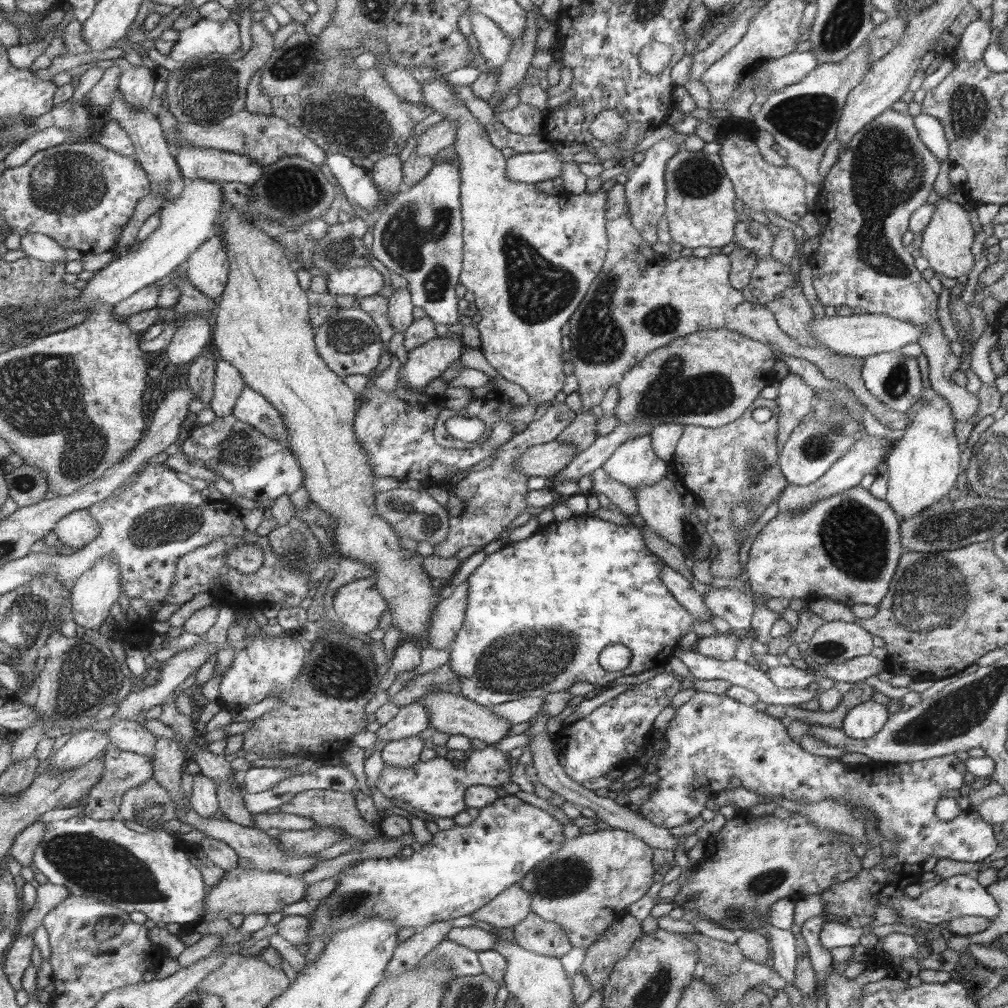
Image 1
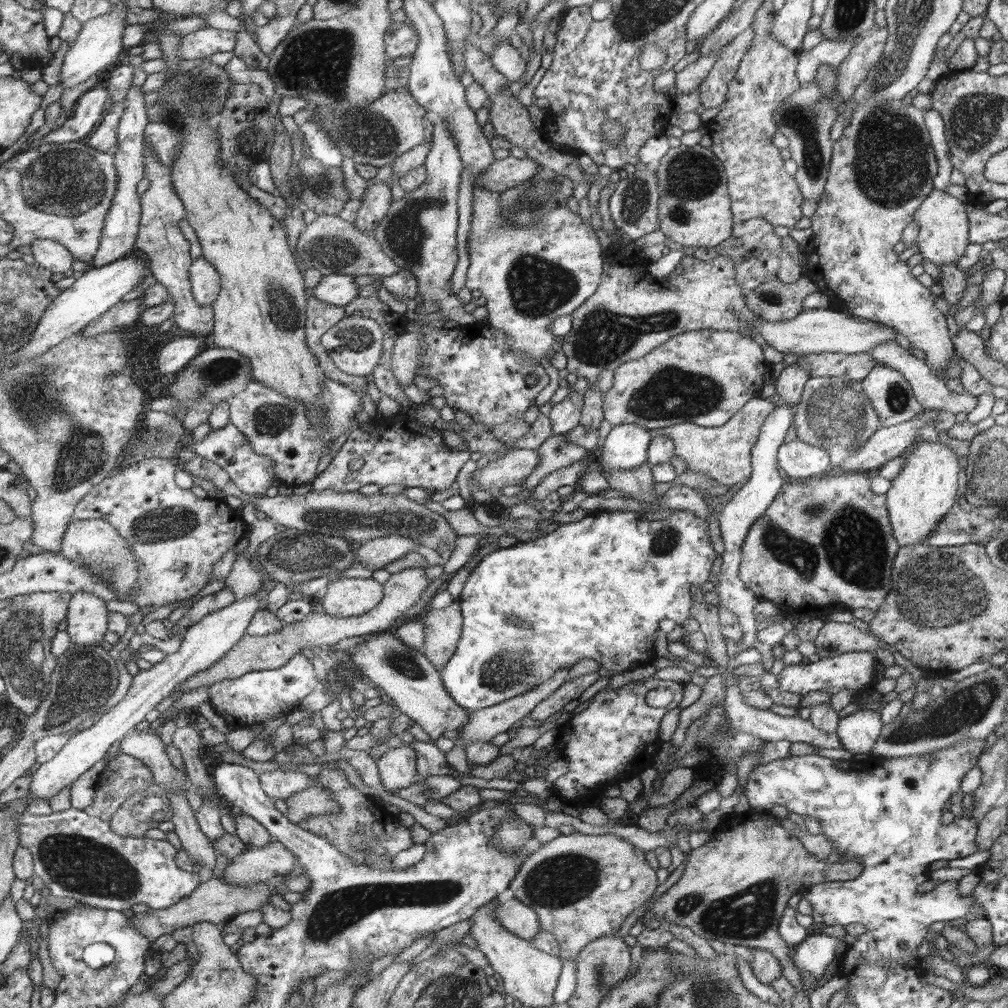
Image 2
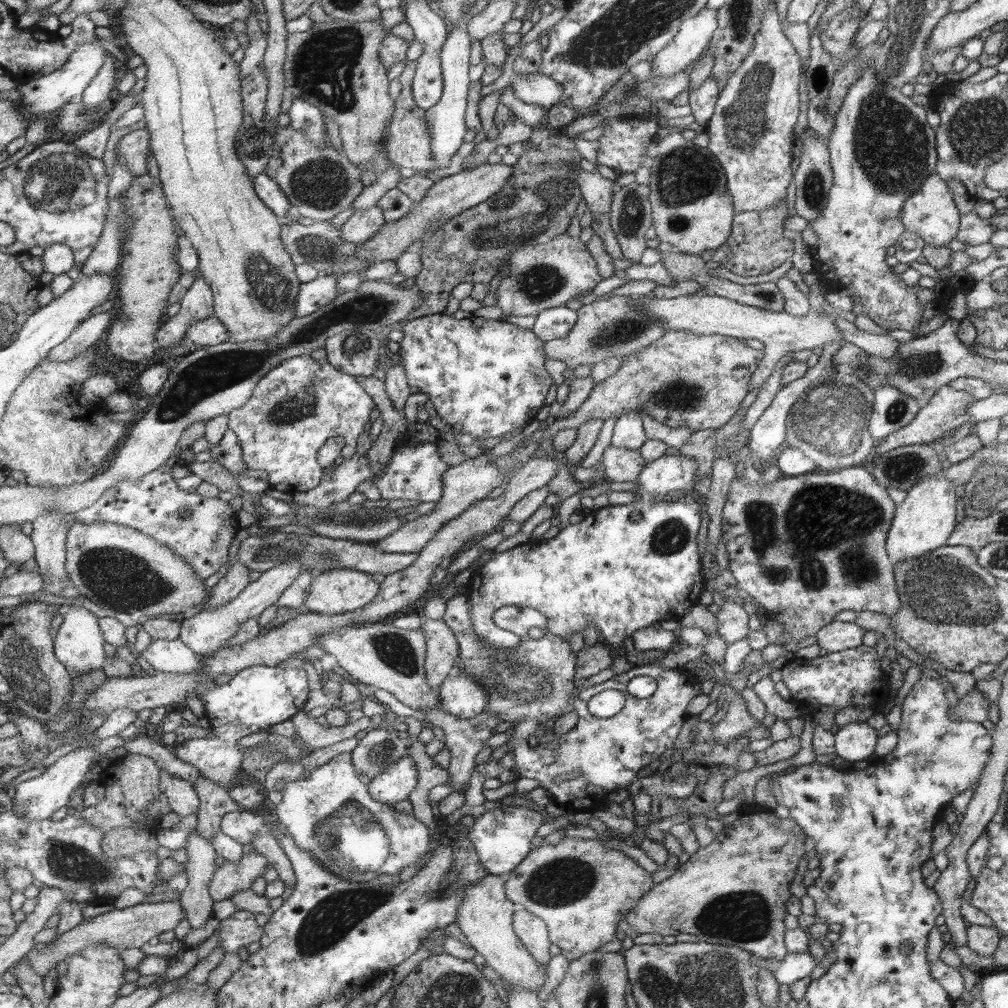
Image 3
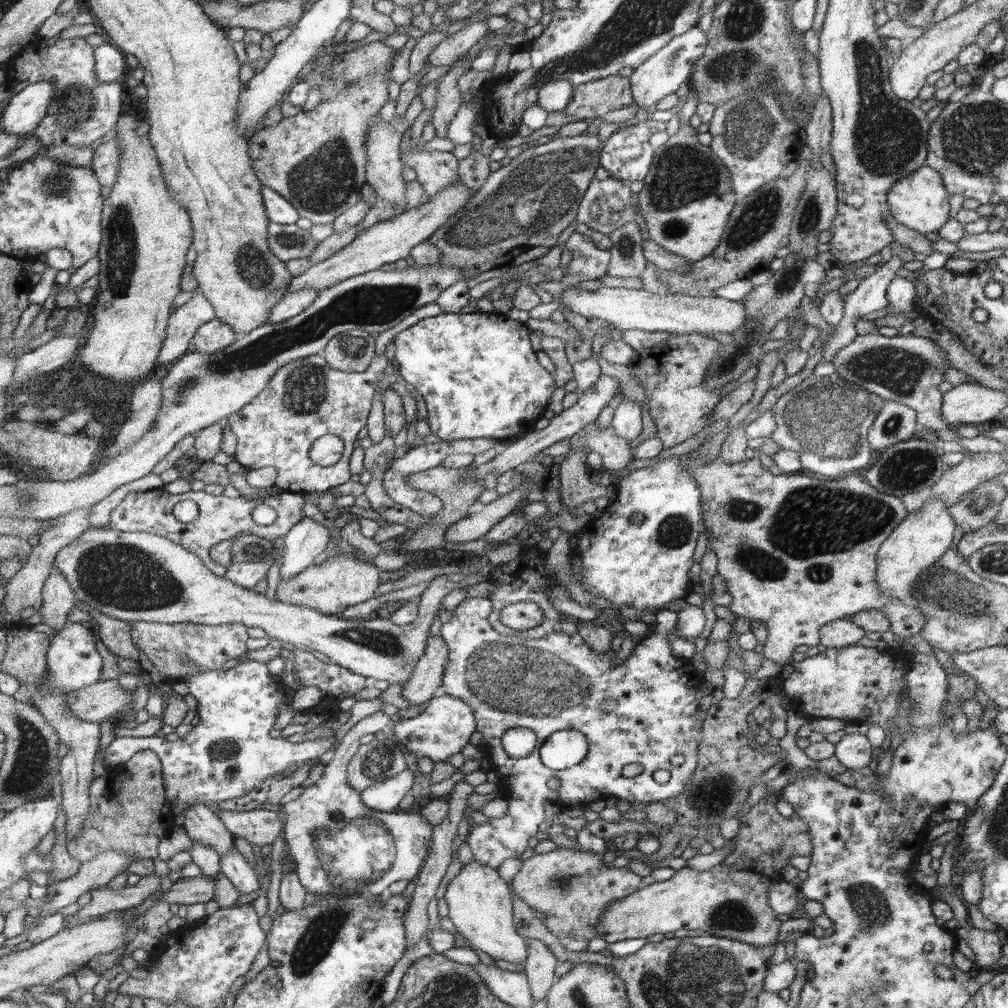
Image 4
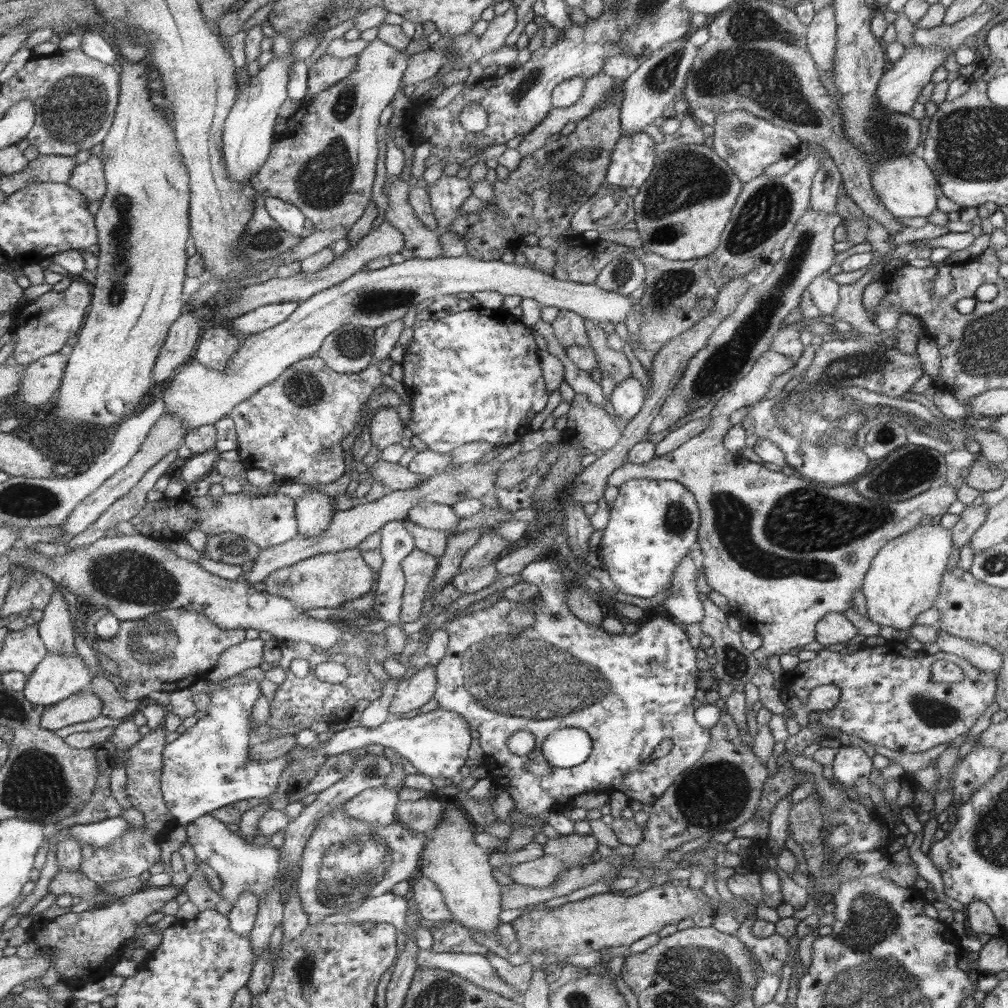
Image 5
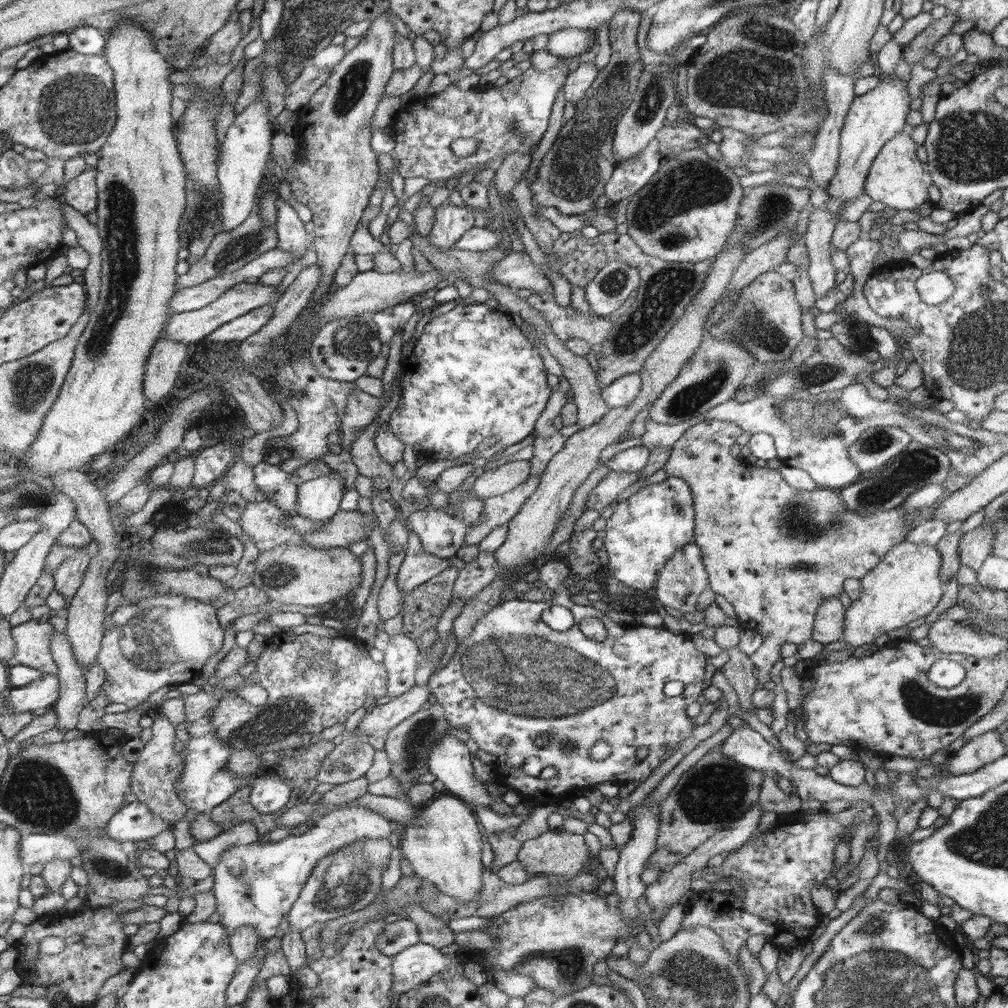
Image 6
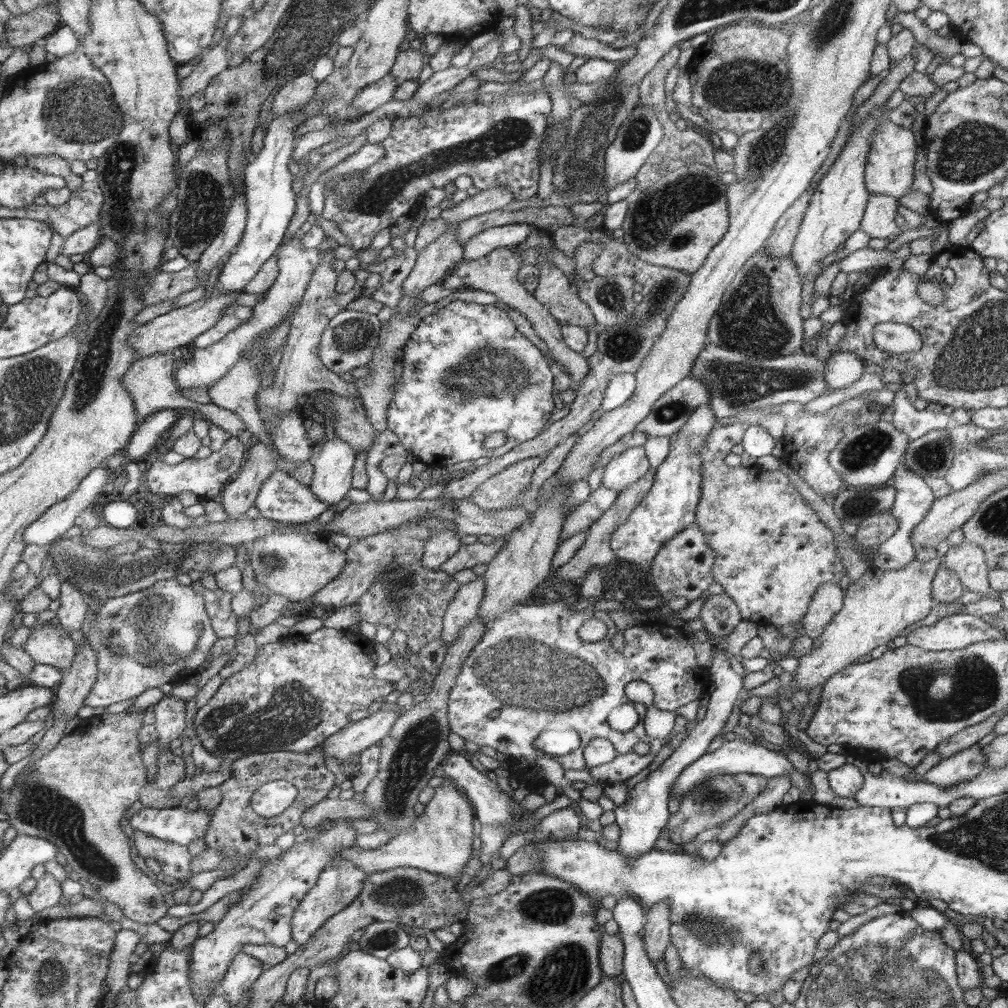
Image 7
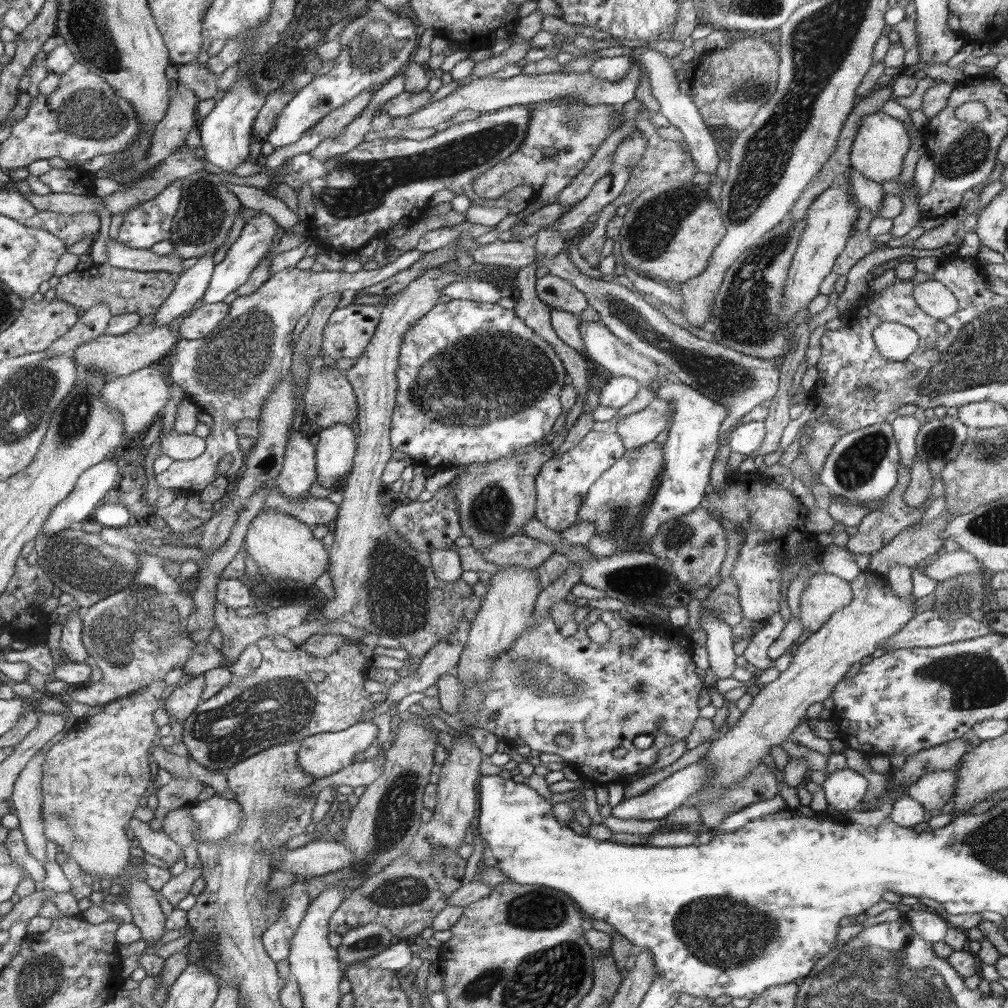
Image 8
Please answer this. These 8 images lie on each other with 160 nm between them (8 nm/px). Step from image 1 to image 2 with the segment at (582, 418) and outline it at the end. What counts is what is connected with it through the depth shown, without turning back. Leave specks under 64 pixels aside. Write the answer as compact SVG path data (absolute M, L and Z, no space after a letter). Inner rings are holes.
M566 435L550 436L538 448L540 460L537 469L529 474L521 483L523 490L532 491L536 485L553 472L582 461L589 454L588 450L570 443Z

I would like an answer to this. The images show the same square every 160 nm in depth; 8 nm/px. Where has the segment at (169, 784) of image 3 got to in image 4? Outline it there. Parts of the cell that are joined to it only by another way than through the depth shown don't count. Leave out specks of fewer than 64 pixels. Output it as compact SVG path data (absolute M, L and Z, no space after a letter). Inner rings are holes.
M192 805L184 811L184 827L188 839L194 845L208 845L216 851L222 860L222 855L232 851L235 846L234 838L224 826L223 820L212 811L208 805Z

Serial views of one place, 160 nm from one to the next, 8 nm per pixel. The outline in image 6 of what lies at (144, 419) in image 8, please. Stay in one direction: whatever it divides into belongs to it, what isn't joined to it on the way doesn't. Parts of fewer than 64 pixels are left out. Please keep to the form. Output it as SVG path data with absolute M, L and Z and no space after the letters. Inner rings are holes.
M164 338L156 342L148 358L147 374L143 384L144 395L150 402L160 402L164 396L172 392L182 362L186 360L189 345L166 341Z

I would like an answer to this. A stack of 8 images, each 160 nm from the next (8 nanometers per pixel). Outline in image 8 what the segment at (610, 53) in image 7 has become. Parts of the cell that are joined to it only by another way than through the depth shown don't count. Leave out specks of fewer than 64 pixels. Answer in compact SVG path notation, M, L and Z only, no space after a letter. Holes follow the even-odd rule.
M638 47L632 55L628 56L634 62L642 62L647 67L648 76L653 80L652 94L660 104L659 112L664 115L672 126L676 126L683 134L683 140L687 142L687 151L692 155L697 172L706 172L712 176L717 176L716 168L718 166L719 157L716 148L720 145L712 136L711 129L703 120L698 108L694 105L694 101L690 93L680 93L678 85L680 82L676 80L678 72L671 67L668 55L664 55L653 49L646 47Z

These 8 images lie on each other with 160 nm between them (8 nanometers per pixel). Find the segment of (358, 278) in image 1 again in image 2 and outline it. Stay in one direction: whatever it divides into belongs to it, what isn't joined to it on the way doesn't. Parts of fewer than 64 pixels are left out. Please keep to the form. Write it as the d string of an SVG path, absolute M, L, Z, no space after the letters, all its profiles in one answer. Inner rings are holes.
M327 274L311 288L311 293L321 302L344 308L359 297L359 287L351 274Z

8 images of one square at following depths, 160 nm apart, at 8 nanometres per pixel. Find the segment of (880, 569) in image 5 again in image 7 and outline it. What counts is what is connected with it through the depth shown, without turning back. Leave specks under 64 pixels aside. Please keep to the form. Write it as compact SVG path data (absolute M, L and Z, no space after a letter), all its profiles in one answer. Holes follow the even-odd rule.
M942 557L932 560L913 560L900 570L885 571L870 567L844 594L843 607L832 617L822 635L813 639L812 650L798 659L791 688L811 690L824 684L831 676L848 665L858 662L860 656L870 654L874 648L887 644L902 634L911 624L923 620L937 605L932 597L933 578Z

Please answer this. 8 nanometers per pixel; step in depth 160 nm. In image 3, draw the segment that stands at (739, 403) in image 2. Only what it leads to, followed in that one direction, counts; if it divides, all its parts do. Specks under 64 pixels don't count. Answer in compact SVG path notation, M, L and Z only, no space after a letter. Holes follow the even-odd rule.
M668 329L663 338L648 348L628 354L616 374L595 384L590 396L574 412L550 420L546 437L554 437L565 428L577 429L593 418L605 421L630 411L648 413L665 428L719 429L738 412L750 392L750 378L763 359L764 350L749 348L740 339Z

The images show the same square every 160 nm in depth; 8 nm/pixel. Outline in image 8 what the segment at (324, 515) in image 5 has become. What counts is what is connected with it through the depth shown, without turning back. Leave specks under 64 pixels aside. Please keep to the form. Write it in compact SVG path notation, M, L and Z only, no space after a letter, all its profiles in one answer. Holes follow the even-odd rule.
M346 423L323 429L318 434L316 466L319 483L330 491L340 491L344 474L351 472L355 462L356 434Z

